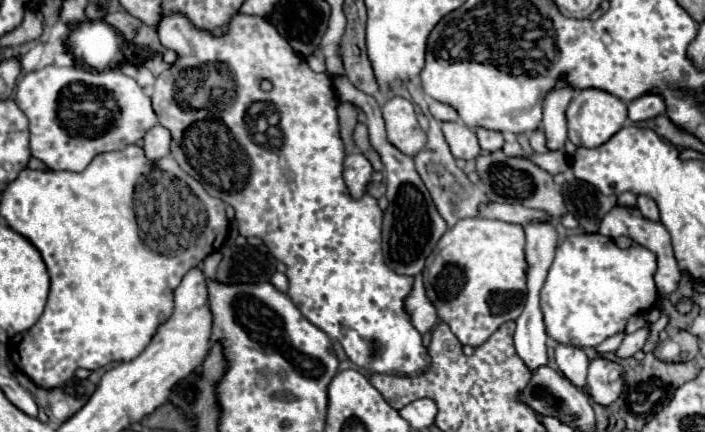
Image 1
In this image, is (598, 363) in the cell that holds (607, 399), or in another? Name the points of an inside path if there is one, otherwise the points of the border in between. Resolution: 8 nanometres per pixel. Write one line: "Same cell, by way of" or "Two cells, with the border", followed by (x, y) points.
Same cell, by way of (598, 388)

